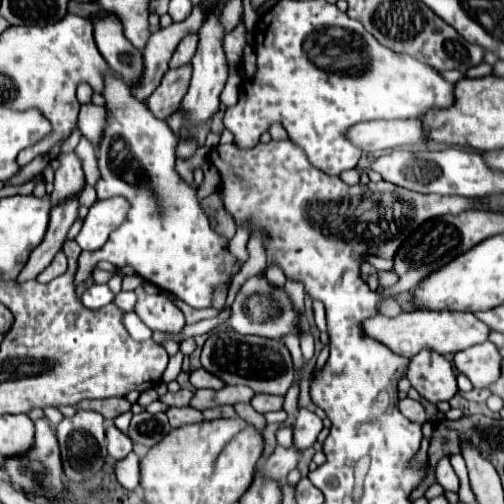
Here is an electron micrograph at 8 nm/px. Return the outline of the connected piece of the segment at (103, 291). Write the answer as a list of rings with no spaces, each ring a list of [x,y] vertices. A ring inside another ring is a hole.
[[[93,284],[81,296],[85,308],[93,308],[93,310],[107,306],[111,300],[113,300],[113,292],[109,290],[107,284]]]

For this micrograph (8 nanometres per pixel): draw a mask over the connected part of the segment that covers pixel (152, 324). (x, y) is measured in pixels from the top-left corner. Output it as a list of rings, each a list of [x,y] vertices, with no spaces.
[[[143,288],[135,290],[137,304],[135,314],[151,328],[161,332],[181,332],[185,326],[183,312],[171,304],[171,300],[163,294],[147,294]]]

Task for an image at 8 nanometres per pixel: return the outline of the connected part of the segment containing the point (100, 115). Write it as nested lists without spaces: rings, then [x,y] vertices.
[[[81,104],[79,110],[79,130],[83,136],[87,136],[93,146],[101,140],[101,128],[105,128],[105,108],[95,104]]]

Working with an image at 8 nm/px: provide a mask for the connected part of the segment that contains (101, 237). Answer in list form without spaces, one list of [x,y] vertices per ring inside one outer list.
[[[113,196],[113,200],[99,200],[89,208],[83,228],[75,238],[77,244],[83,250],[101,248],[113,228],[117,228],[117,224],[125,220],[125,212],[129,212],[129,200],[125,200],[123,196]]]

